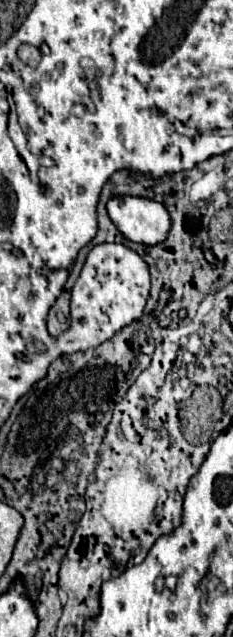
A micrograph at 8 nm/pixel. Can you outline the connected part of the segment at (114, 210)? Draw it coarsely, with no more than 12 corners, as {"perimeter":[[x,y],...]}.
{"perimeter":[[113,198],[107,212],[127,240],[165,242],[171,218],[149,198]]}

